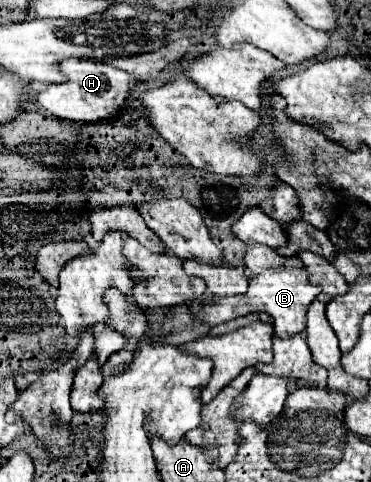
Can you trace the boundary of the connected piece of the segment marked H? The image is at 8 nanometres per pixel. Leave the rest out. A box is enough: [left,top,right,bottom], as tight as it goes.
[36,58,142,122]

